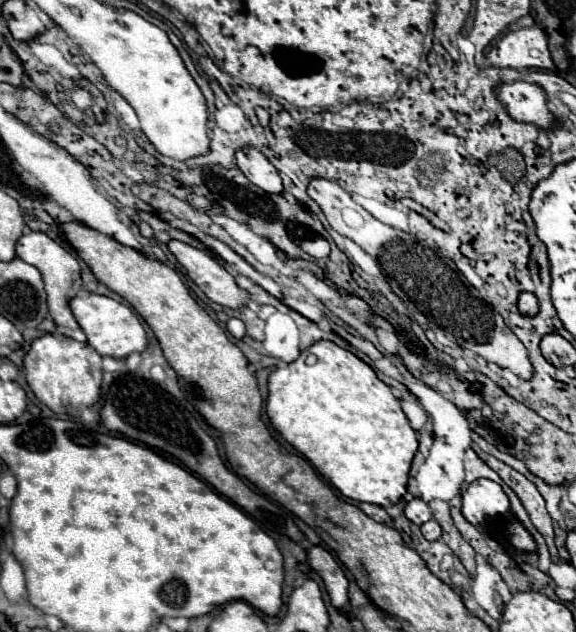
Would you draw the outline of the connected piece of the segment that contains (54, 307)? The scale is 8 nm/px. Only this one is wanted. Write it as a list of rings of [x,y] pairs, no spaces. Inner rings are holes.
[[[31,231],[27,235],[21,235],[21,239],[17,241],[17,257],[39,267],[43,281],[45,281],[45,291],[47,291],[47,303],[49,303],[49,313],[57,325],[57,331],[65,337],[77,339],[77,341],[85,341],[85,333],[79,327],[77,319],[71,313],[69,307],[69,291],[77,279],[77,275],[81,273],[79,261],[75,259],[75,255],[71,255],[69,251],[65,251],[57,241],[53,241],[49,235],[41,233],[41,231]]]

